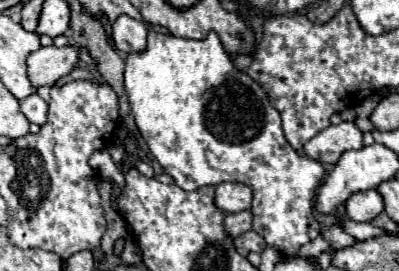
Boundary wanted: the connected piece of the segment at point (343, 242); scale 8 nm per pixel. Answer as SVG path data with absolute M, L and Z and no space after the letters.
M324 227L322 235L332 243L332 249L346 249L356 243L356 239L340 227Z

